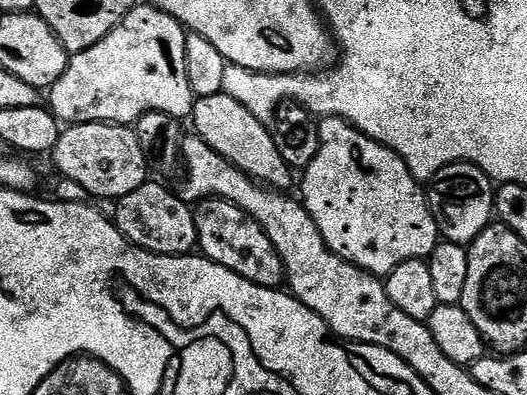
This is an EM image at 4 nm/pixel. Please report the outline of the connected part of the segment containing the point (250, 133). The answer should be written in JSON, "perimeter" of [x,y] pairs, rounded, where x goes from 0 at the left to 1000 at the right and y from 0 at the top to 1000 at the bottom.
{"perimeter":[[[425,230],[408,241],[393,241],[368,253],[362,309],[366,306],[364,334],[400,372],[400,382],[416,382],[431,413],[454,423],[480,458],[528,484],[548,484],[560,468],[558,430],[529,392],[529,372],[522,372],[522,352],[516,334],[507,324],[505,309],[484,301],[476,281],[469,281],[438,241]]]}

